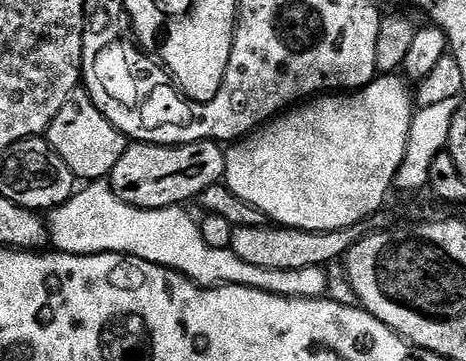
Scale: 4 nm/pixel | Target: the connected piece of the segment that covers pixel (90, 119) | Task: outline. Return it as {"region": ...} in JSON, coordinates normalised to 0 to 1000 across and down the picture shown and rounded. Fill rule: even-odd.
{"region":[[[174,241],[155,258],[144,285],[135,285],[135,307],[118,319],[101,360],[101,388],[127,429],[127,440],[135,440],[144,463],[152,463],[159,493],[174,499],[176,490],[176,504],[182,507],[232,493],[247,452],[264,440],[264,418],[273,399],[268,371],[234,338],[230,319],[221,319],[221,307],[204,296],[200,277]]]}

